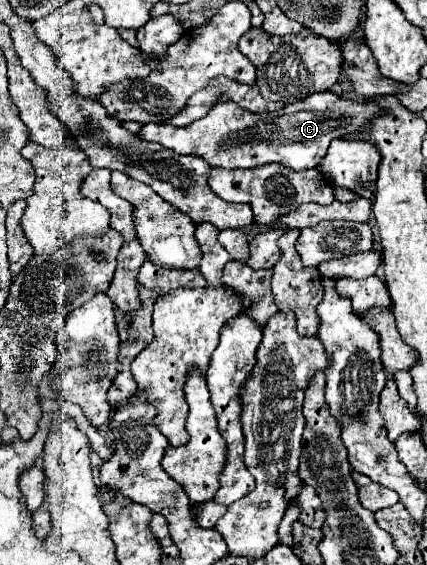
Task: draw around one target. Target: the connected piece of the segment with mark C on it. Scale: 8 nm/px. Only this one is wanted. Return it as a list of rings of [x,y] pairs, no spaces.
[[[333,92],[311,94],[299,102],[287,104],[283,110],[273,114],[255,114],[235,106],[233,102],[219,102],[199,122],[177,128],[169,124],[143,124],[139,138],[147,142],[157,142],[171,148],[175,154],[201,156],[211,168],[255,168],[269,162],[279,162],[291,170],[315,168],[327,154],[331,140],[343,138],[355,132],[361,124],[367,124],[379,106],[373,102],[351,102],[341,100]]]

